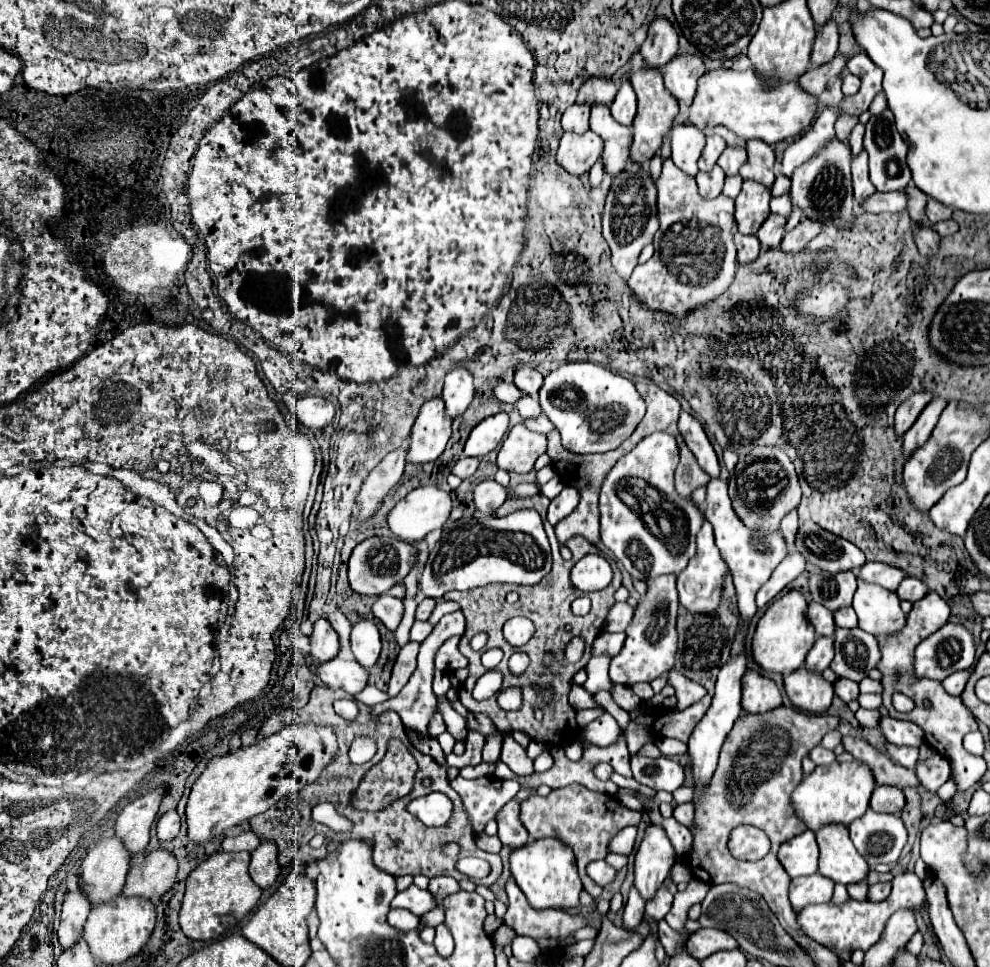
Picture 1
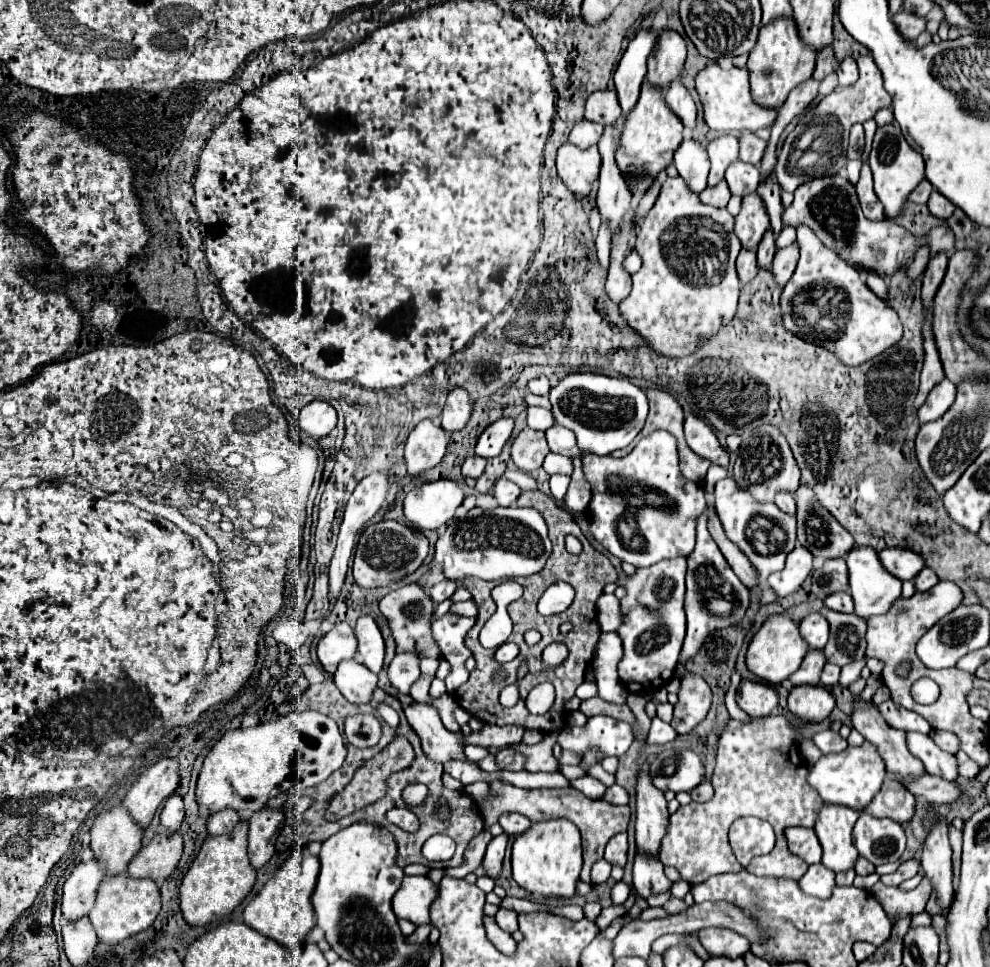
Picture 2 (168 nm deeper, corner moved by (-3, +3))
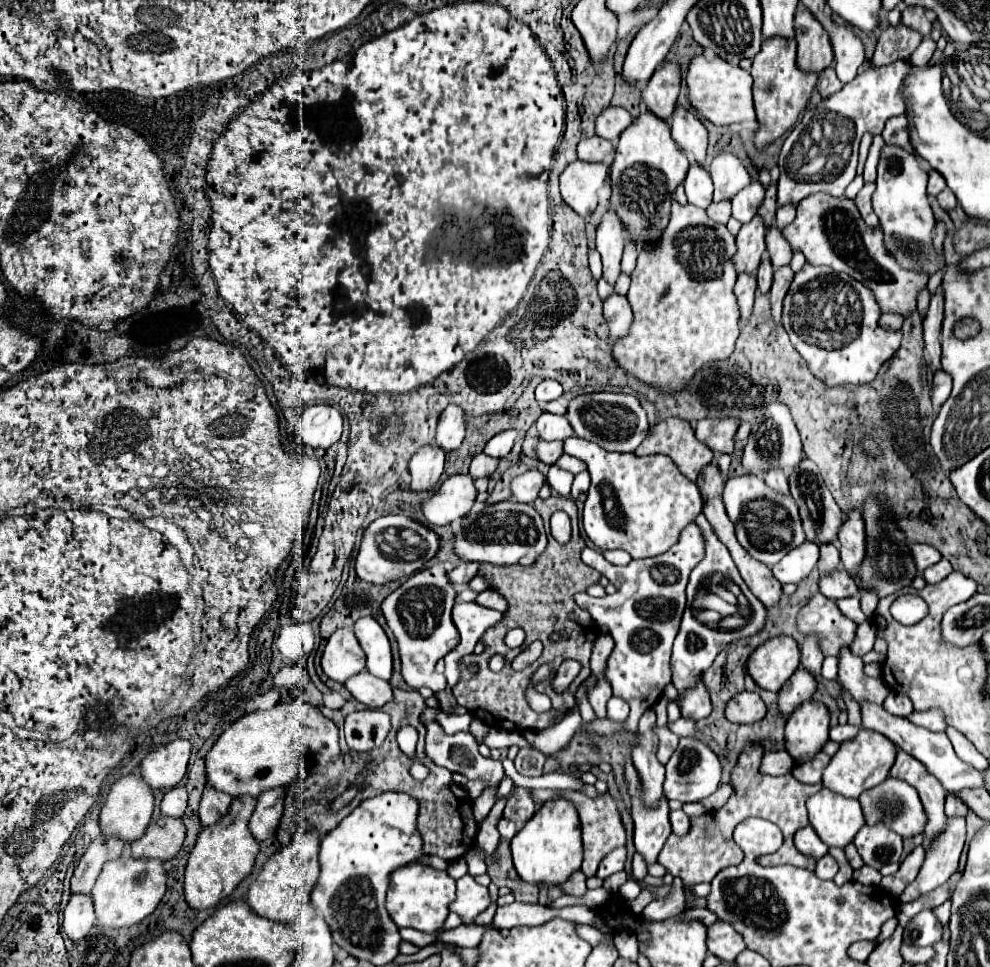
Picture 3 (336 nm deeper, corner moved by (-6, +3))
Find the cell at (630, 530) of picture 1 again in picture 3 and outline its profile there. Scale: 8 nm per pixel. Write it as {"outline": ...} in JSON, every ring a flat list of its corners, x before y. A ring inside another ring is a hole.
{"outline":[[569,436,563,440,565,454,583,460,591,474,591,488,585,500,583,524,589,540,599,550,625,550,631,558,653,558,677,544,681,530,693,522,703,500,695,482,687,480,673,460,665,454,635,456,623,452,605,452,595,442],[617,506,621,510,621,526,617,528]]}

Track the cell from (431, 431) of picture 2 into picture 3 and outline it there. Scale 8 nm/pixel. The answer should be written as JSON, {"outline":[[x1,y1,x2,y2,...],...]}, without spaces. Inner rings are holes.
{"outline":[[437,444,421,446,409,460,411,488,429,490,443,474,443,462,445,462,445,452,441,450,441,446]]}

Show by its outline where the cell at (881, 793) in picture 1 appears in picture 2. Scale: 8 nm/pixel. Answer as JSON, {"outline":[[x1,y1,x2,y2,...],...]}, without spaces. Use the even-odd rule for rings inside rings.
{"outline":[[888,776,864,812,874,814,876,818,890,818,898,824,906,824,914,816,914,796,902,782]]}

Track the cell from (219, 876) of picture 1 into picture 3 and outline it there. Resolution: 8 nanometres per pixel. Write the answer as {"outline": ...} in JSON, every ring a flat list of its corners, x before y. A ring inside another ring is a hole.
{"outline":[[235,798,229,814,217,824,207,826,197,836,195,848,189,854,185,870,185,900,193,910,207,910,217,906,221,900,231,896,237,884,249,876,255,858,259,854,259,844,249,832,249,818,255,810,253,798]]}

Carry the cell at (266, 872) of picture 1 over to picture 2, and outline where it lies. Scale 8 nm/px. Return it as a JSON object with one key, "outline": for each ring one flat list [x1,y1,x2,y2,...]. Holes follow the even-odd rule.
{"outline":[[262,808,250,818,248,856,254,868,264,866,272,854,278,830,284,824,284,814,278,808]]}

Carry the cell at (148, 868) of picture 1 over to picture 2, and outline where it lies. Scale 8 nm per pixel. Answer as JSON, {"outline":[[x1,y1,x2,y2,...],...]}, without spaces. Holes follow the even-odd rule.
{"outline":[[164,830,164,832,156,834,148,844,144,844,144,846,140,848,140,854,136,854,136,856,130,860,128,874,130,874,132,878,150,878,150,880,154,880,154,882,162,882,162,880,166,880,166,878,174,872,180,856,182,856,182,836,180,836,178,832]]}

